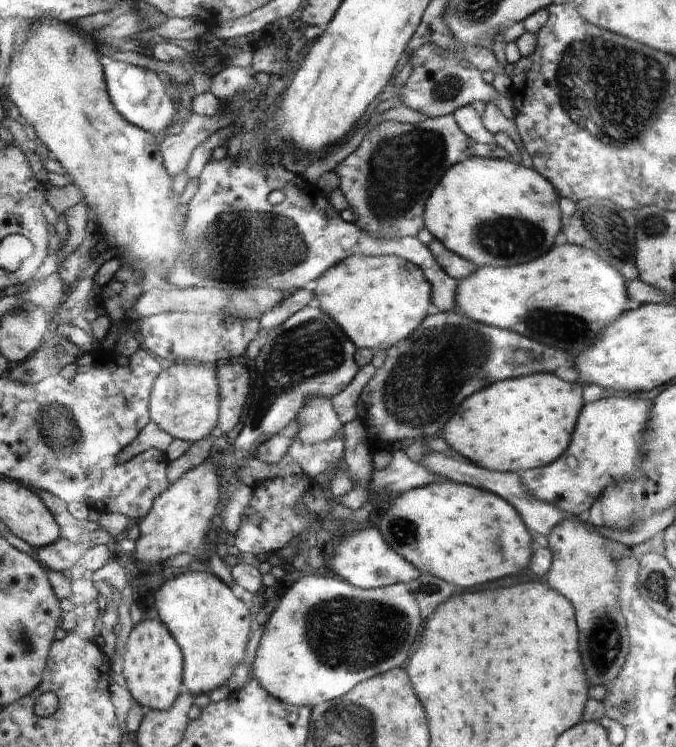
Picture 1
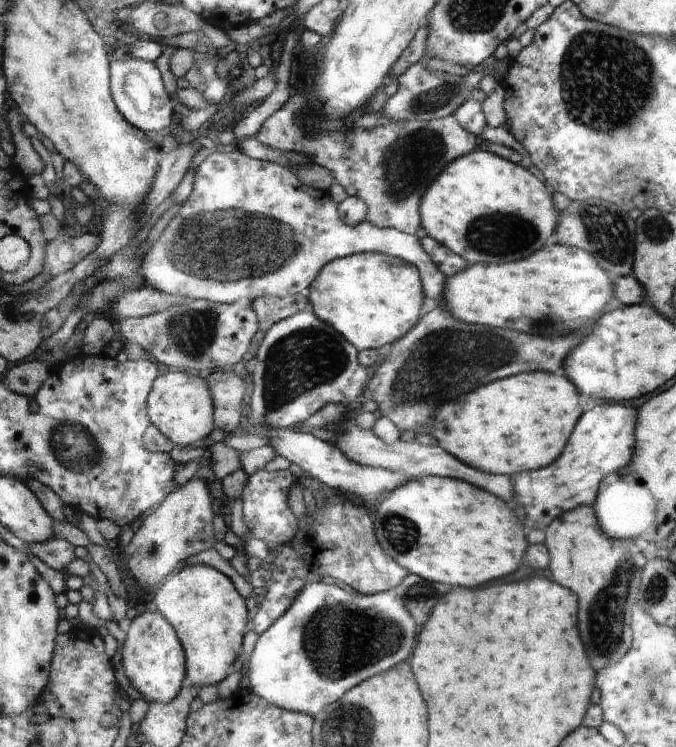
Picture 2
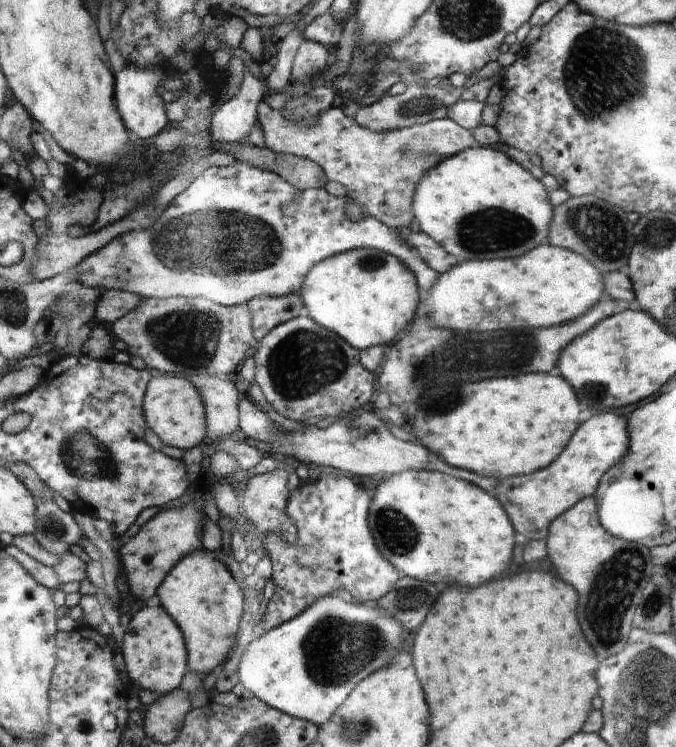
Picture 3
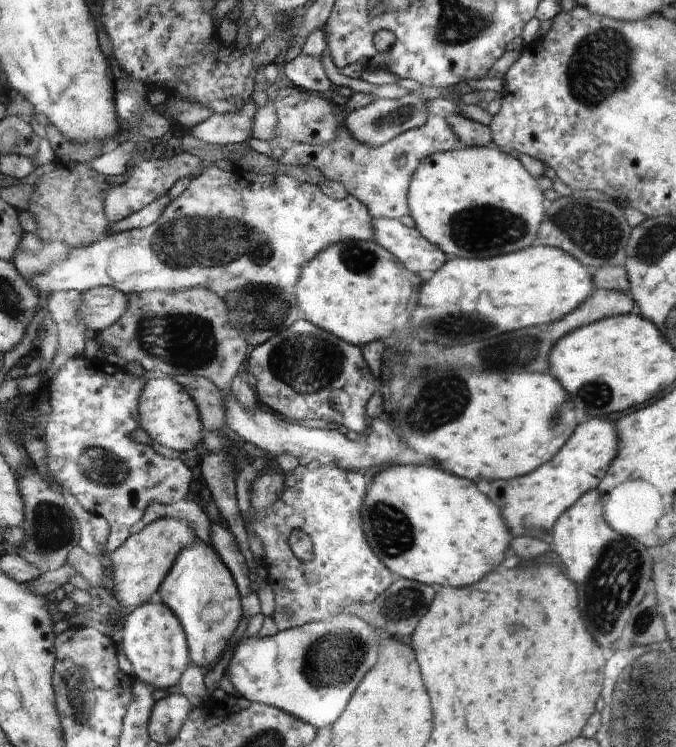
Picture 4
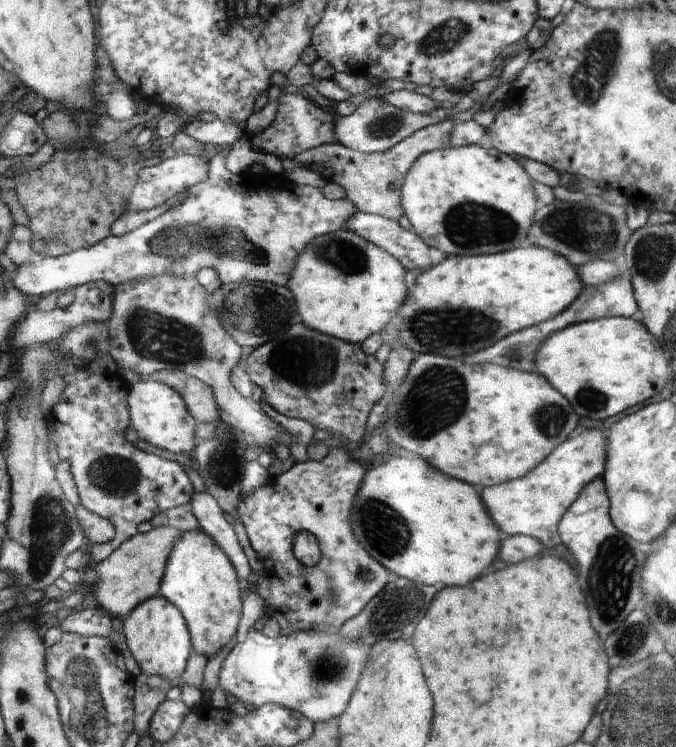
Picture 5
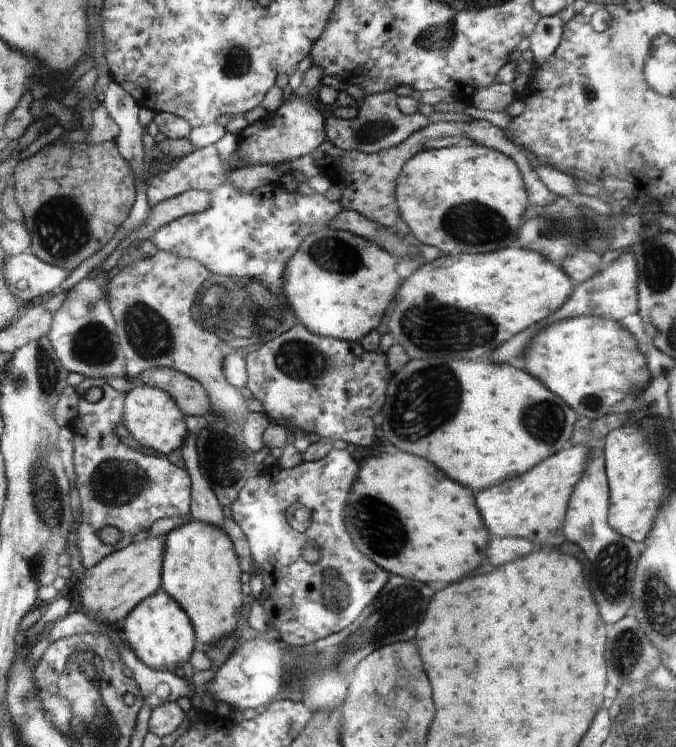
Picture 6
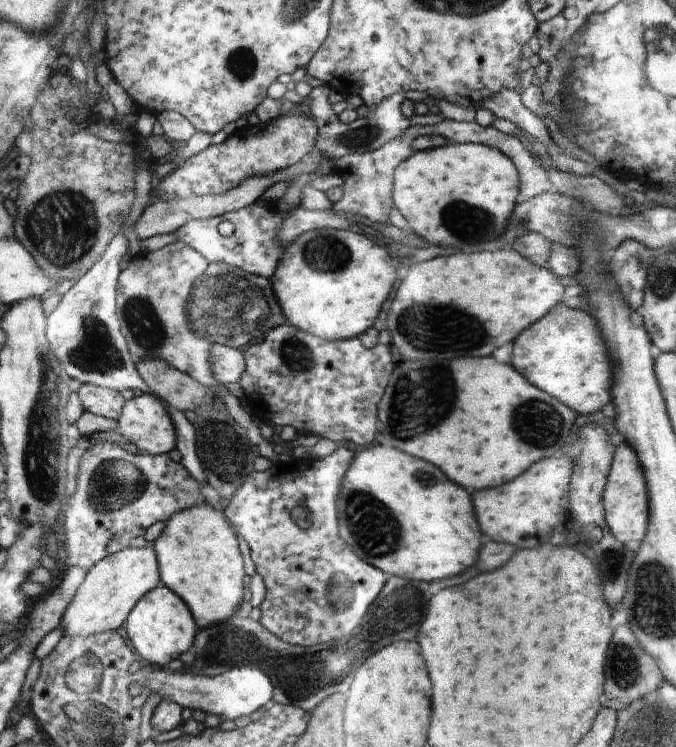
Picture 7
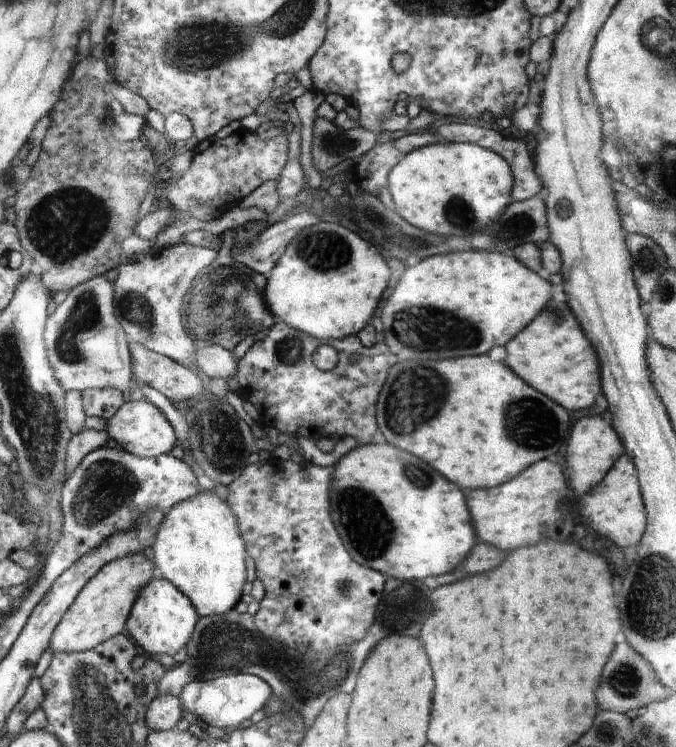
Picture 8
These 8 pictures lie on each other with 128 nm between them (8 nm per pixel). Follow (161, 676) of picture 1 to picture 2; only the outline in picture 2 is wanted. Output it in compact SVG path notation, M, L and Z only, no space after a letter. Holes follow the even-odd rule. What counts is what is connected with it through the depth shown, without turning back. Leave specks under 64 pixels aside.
M146 612L132 620L130 634L124 629L126 648L123 664L132 686L148 703L165 703L179 693L186 676L184 650L174 628L158 612Z

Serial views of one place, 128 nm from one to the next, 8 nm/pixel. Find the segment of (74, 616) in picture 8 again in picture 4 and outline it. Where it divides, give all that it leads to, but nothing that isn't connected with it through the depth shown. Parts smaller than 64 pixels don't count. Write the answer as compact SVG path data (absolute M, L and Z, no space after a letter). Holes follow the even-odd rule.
M174 516L158 519L146 525L140 532L132 534L126 545L112 553L112 566L114 566L114 582L116 598L124 600L122 604L132 612L150 601L150 596L159 590L159 586L166 580L167 574L174 568L175 561L184 548L194 542L192 530L184 524L183 520Z

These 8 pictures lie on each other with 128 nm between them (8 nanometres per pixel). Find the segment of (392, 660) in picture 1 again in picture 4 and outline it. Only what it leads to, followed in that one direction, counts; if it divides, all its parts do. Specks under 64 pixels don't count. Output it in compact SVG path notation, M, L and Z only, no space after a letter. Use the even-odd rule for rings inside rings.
M336 614L334 620L289 628L270 639L243 638L230 658L225 677L246 702L278 707L320 730L339 720L350 704L352 692L376 662L378 634L358 618Z

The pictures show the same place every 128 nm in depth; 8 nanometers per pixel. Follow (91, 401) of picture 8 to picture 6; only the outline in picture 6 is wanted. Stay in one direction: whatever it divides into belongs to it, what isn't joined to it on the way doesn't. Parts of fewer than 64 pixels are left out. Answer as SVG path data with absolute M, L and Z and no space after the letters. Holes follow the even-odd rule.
M86 378L77 387L77 392L80 394L80 411L78 417L71 422L70 428L73 431L78 488L82 494L80 499L84 508L81 510L81 519L78 518L76 524L74 540L81 549L83 566L86 569L93 569L106 557L130 546L133 543L132 538L140 530L149 531L158 518L184 519L184 516L188 516L190 514L190 478L188 478L186 468L174 466L166 456L152 456L152 454L147 456L138 453L127 443L123 429L127 396L120 390L116 390L112 384L108 384L106 379ZM90 388L101 388L103 397L100 401L94 403L86 398ZM107 526L118 527L123 532L124 538L120 544L112 546L102 540L100 532Z

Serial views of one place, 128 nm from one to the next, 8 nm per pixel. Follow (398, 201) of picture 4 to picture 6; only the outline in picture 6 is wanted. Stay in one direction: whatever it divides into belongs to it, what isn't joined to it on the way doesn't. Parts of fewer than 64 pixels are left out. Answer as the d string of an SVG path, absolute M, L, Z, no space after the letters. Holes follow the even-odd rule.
M487 120L476 121L472 125L466 125L458 121L447 121L431 123L424 126L423 129L412 133L406 141L400 142L399 145L391 149L383 150L380 154L363 153L360 151L343 151L336 148L330 141L325 140L316 150L311 152L310 157L316 162L316 166L321 170L322 174L328 173L334 185L338 185L342 189L342 198L339 203L344 209L356 211L358 214L377 222L386 229L393 229L396 220L400 218L398 206L396 206L396 178L402 170L402 166L416 153L426 148L424 144L430 139L444 138L446 136L460 137L464 139L464 143L470 141L481 141L483 145L492 147L494 150L500 151L502 154L508 155L515 159L522 171L523 181L526 183L528 198L532 206L545 208L556 197L550 192L546 185L539 179L535 171L535 162L530 155L516 141L513 141L501 128L492 125Z

